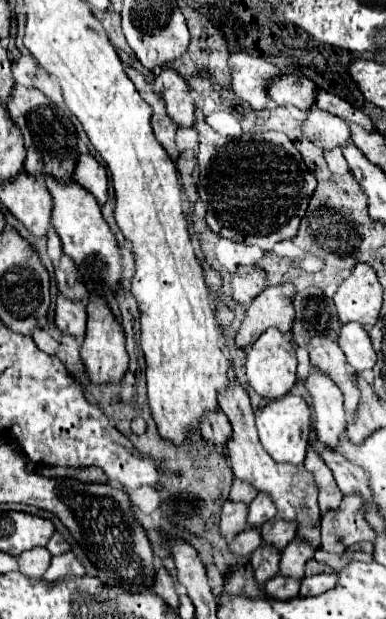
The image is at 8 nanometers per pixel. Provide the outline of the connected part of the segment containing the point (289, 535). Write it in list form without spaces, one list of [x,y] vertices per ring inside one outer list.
[[[274,517],[268,523],[264,523],[264,527],[260,527],[260,535],[266,545],[274,545],[278,551],[282,551],[294,539],[296,523],[286,523]]]

